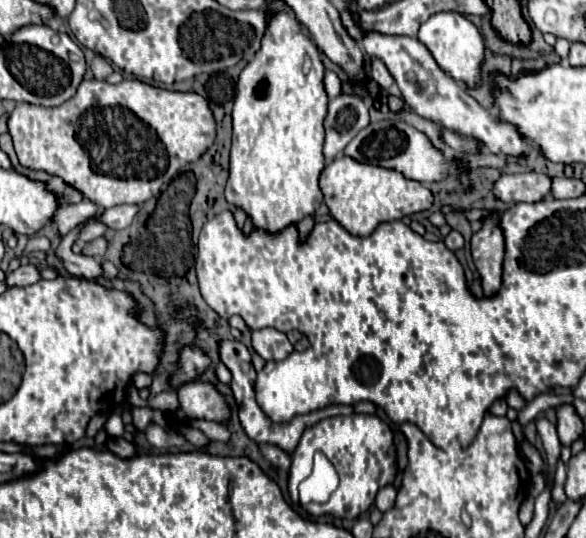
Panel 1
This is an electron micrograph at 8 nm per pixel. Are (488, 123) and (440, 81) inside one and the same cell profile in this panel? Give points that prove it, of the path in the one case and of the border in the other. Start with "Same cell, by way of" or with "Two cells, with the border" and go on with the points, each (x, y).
Same cell, by way of (475, 121)

